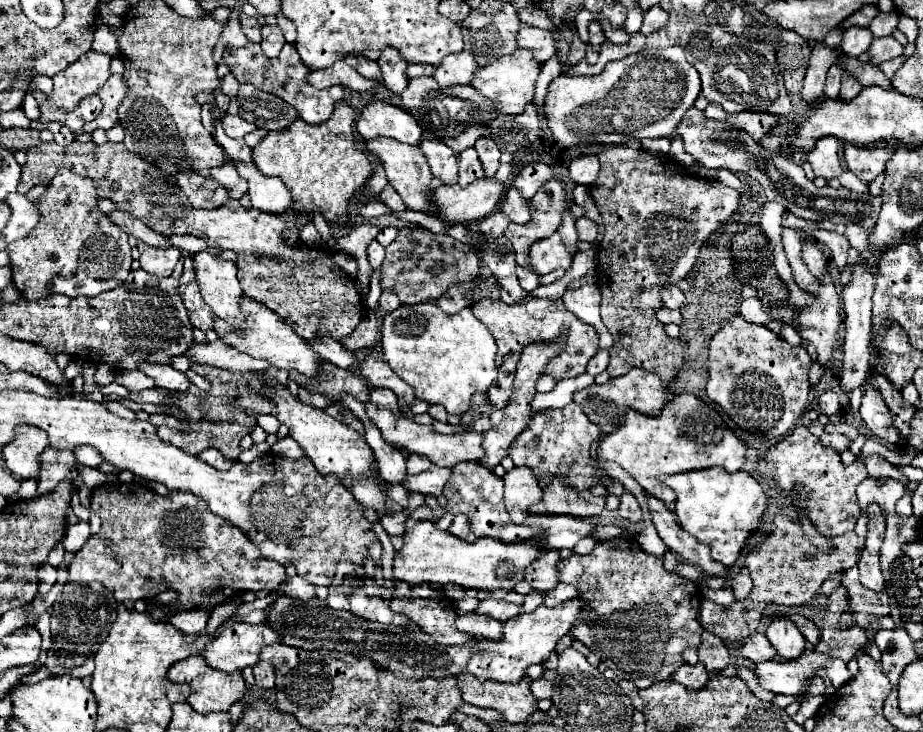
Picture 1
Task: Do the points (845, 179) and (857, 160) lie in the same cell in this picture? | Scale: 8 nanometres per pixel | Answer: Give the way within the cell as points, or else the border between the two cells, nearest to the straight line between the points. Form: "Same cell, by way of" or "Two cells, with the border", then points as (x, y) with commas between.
Two cells, with the border (847, 171), (853, 172), (860, 180), (869, 183)

